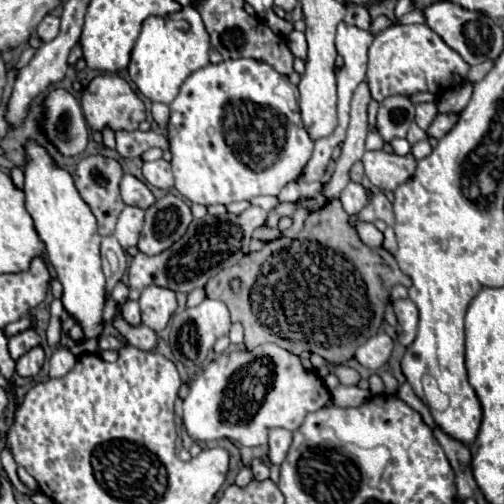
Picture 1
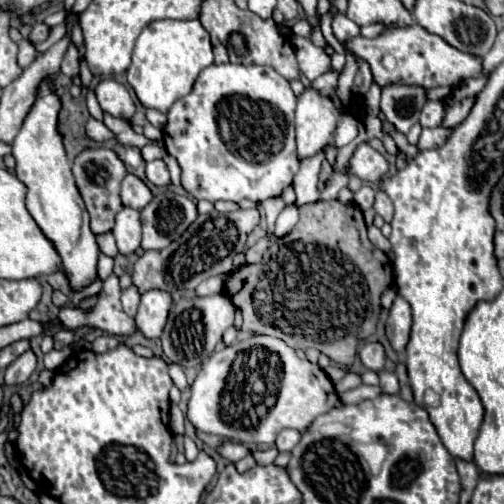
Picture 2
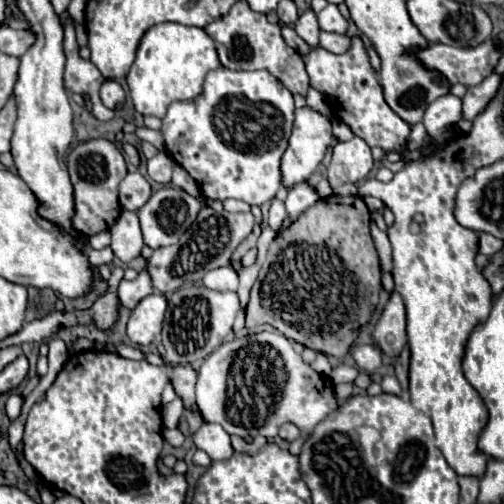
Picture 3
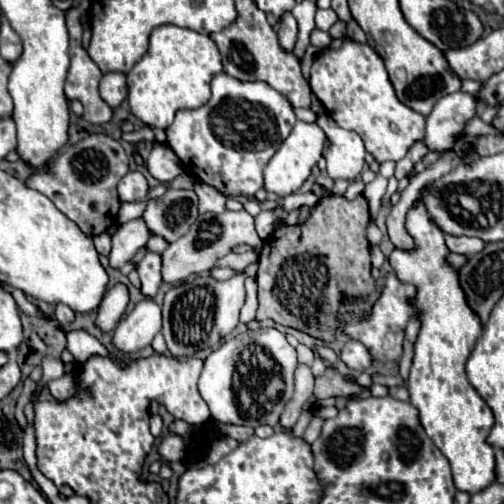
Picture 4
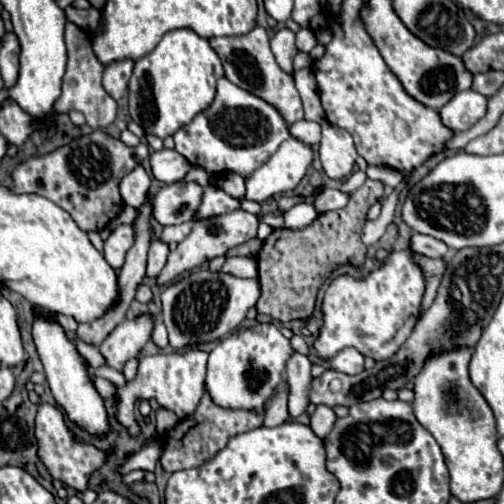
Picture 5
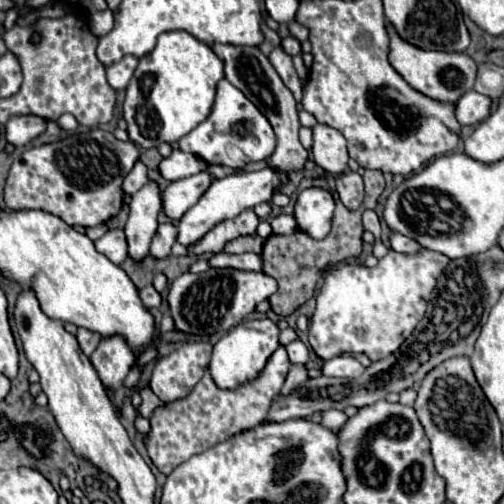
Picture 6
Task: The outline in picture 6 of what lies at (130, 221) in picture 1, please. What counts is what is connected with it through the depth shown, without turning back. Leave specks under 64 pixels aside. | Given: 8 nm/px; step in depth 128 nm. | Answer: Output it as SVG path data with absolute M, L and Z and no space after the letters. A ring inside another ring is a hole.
M116 228L108 230L102 238L94 242L94 246L100 254L104 254L110 262L118 266L128 258L128 244L126 244L126 236L122 230L116 230Z

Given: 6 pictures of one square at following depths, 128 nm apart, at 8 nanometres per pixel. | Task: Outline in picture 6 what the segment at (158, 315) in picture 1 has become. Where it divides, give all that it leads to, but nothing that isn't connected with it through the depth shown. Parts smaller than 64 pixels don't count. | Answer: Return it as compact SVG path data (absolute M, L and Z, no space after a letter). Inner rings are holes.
M110 336L100 340L98 348L90 356L90 362L98 372L104 388L116 392L122 388L124 378L134 364L134 354L120 336Z

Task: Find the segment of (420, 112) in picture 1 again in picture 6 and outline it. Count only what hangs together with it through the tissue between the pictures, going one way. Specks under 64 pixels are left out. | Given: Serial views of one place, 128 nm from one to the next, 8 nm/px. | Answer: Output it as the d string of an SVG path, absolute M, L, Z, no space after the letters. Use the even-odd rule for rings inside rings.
M468 90L456 104L456 118L462 126L466 124L478 124L490 114L492 100L484 94L478 94L476 90Z

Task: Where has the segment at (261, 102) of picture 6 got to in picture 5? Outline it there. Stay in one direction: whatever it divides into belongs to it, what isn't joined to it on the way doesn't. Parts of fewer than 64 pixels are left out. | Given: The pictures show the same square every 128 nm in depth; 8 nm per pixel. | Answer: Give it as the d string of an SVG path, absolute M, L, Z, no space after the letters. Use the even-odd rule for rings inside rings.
M256 26L250 34L246 36L228 36L228 38L212 38L210 46L214 48L214 52L220 56L222 66L224 66L224 74L230 82L234 82L236 86L252 92L254 96L260 96L264 102L272 104L286 120L288 128L296 122L304 118L302 112L302 102L300 102L300 94L294 86L294 78L286 72L280 70L280 66L274 60L274 54L270 52L270 40L264 28Z

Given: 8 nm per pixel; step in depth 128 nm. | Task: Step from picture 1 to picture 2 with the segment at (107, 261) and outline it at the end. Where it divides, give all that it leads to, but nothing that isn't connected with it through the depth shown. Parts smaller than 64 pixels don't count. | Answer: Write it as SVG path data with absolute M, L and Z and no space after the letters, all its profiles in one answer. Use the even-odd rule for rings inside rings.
M112 232L100 234L100 236L96 238L96 242L98 242L98 248L100 248L100 252L104 252L104 254L108 254L108 256L112 256L112 258L118 254L118 248L116 248L114 234L112 234Z

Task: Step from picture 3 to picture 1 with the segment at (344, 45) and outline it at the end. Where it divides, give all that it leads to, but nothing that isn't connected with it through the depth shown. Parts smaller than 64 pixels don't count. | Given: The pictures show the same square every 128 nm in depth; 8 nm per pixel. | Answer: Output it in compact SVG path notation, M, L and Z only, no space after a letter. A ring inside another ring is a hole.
M394 24L384 32L376 34L374 42L368 48L366 82L370 86L372 98L378 102L394 94L412 96L418 92L432 92L440 96L460 86L466 80L468 70L470 66L464 62L464 58L426 24Z

